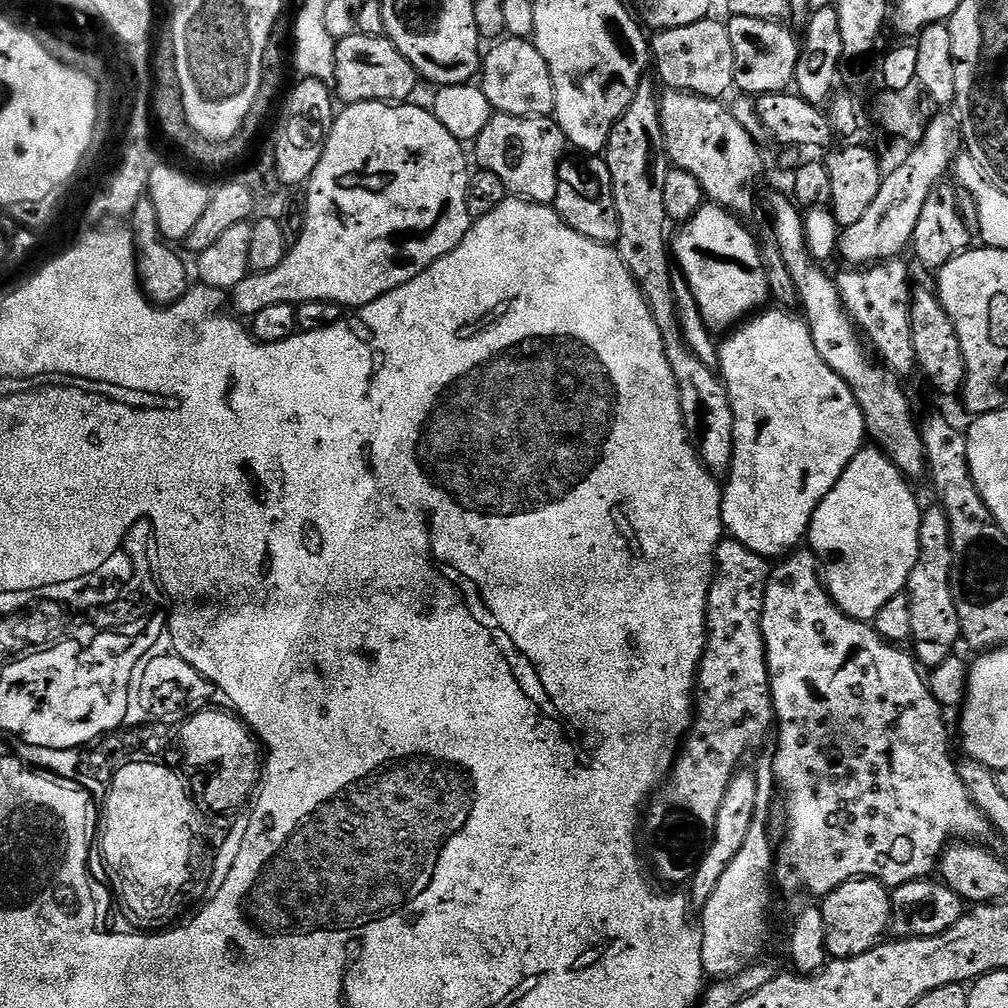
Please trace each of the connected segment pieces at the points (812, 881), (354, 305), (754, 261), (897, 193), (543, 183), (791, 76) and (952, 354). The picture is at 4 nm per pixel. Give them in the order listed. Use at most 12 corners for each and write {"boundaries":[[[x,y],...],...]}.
{"boundaries":[[[771,569],[788,837],[823,898],[933,875],[992,823],[903,647]],[[416,102],[349,104],[304,228],[230,304],[355,310],[474,223],[465,145]],[[708,202],[675,267],[713,330],[770,300],[761,245]],[[955,115],[927,121],[878,198],[843,229],[852,266],[894,260],[962,148]],[[493,115],[474,141],[513,197],[555,205],[555,119]],[[729,15],[733,85],[787,92],[800,40],[779,20]],[[931,287],[910,306],[916,368],[944,396],[961,391],[964,355]]]}

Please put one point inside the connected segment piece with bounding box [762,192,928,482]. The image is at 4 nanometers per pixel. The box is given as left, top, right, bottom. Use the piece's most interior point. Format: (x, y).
(888, 421)

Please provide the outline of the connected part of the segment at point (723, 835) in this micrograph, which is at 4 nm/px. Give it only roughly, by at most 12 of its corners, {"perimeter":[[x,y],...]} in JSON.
{"perimeter":[[751,771],[722,794],[712,841],[691,877],[690,904],[702,910],[746,842],[758,795]]}

